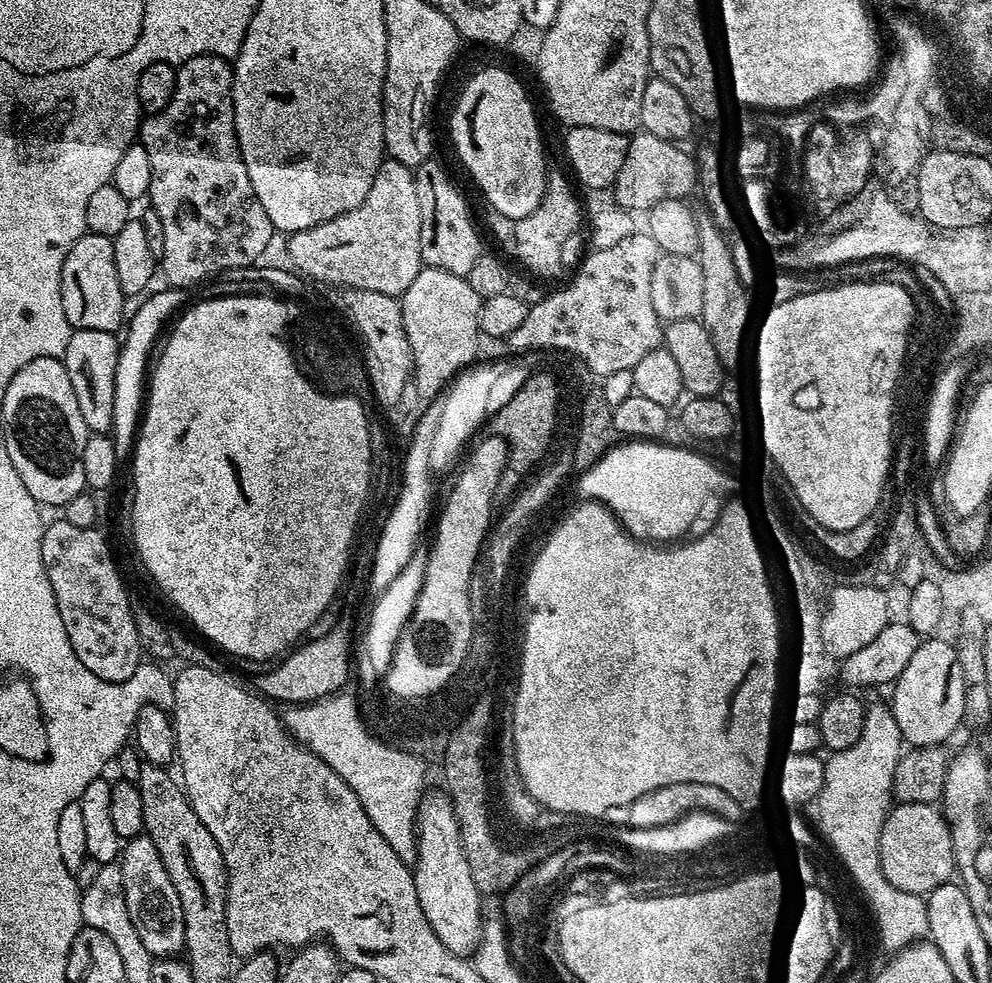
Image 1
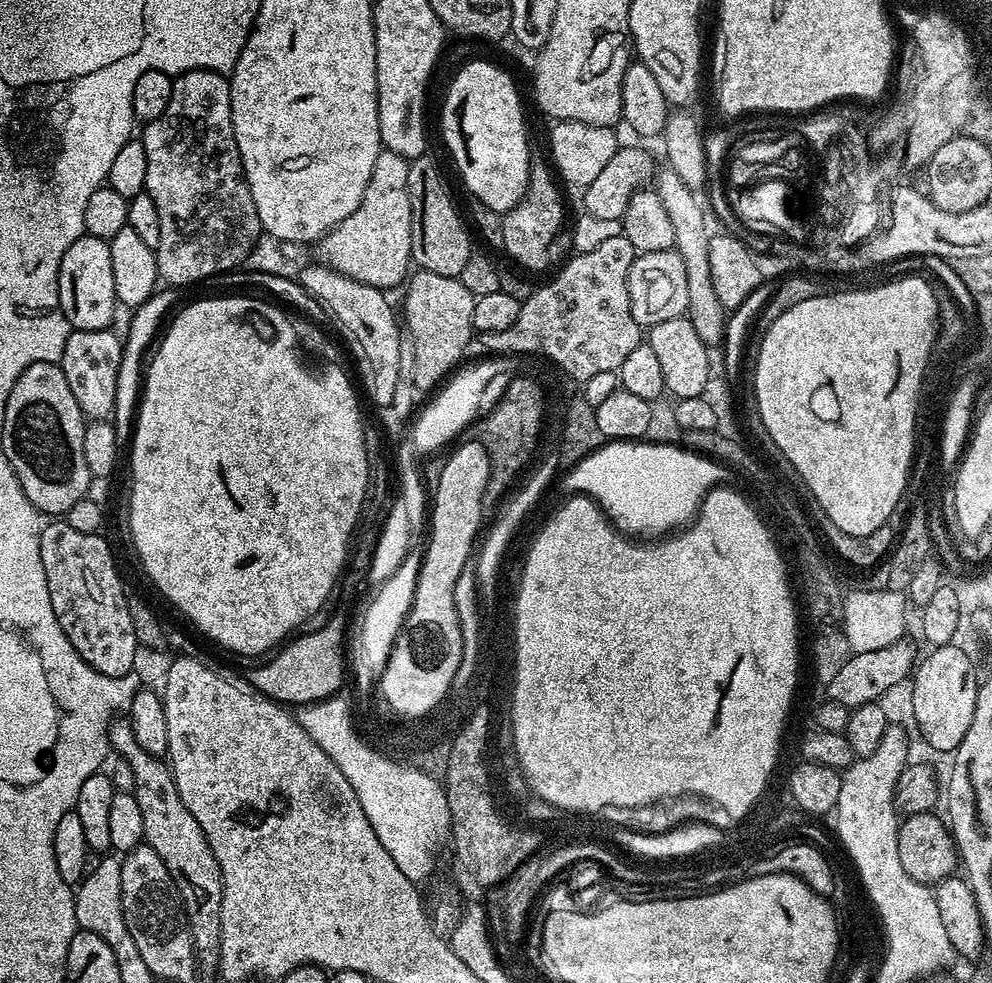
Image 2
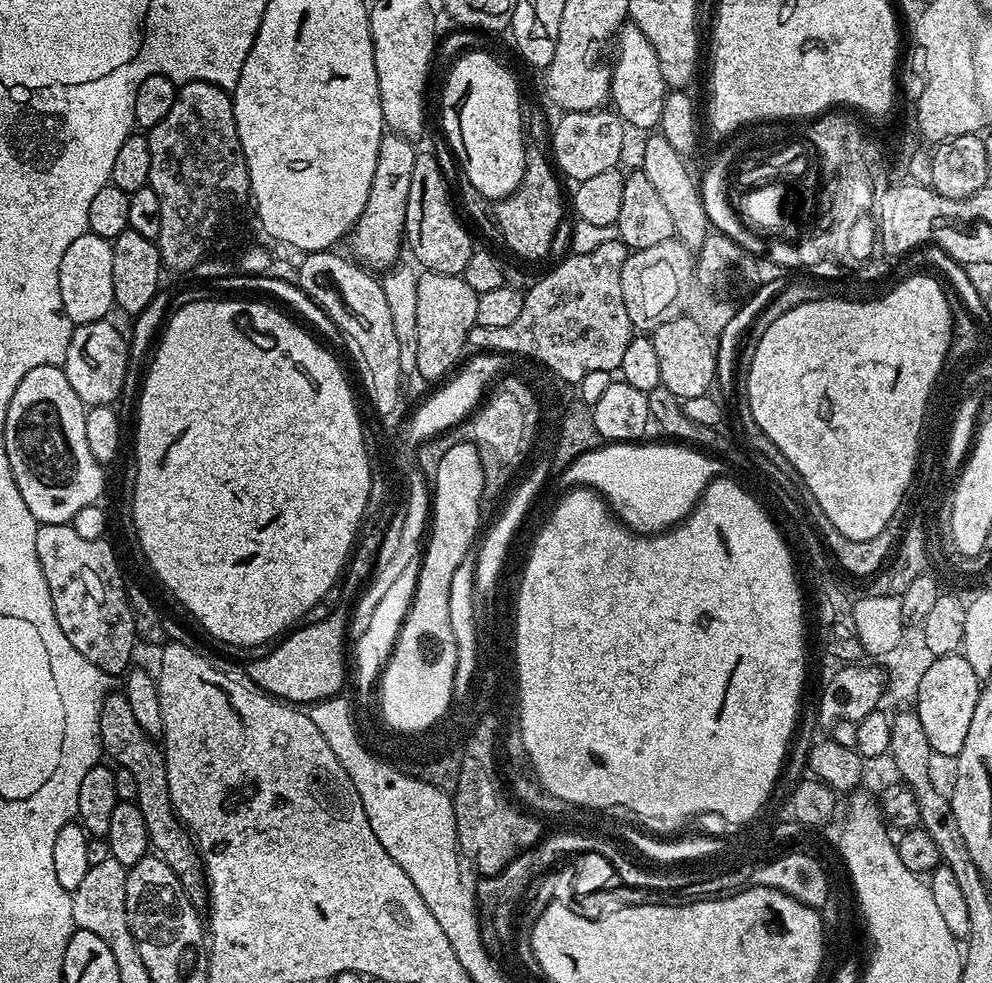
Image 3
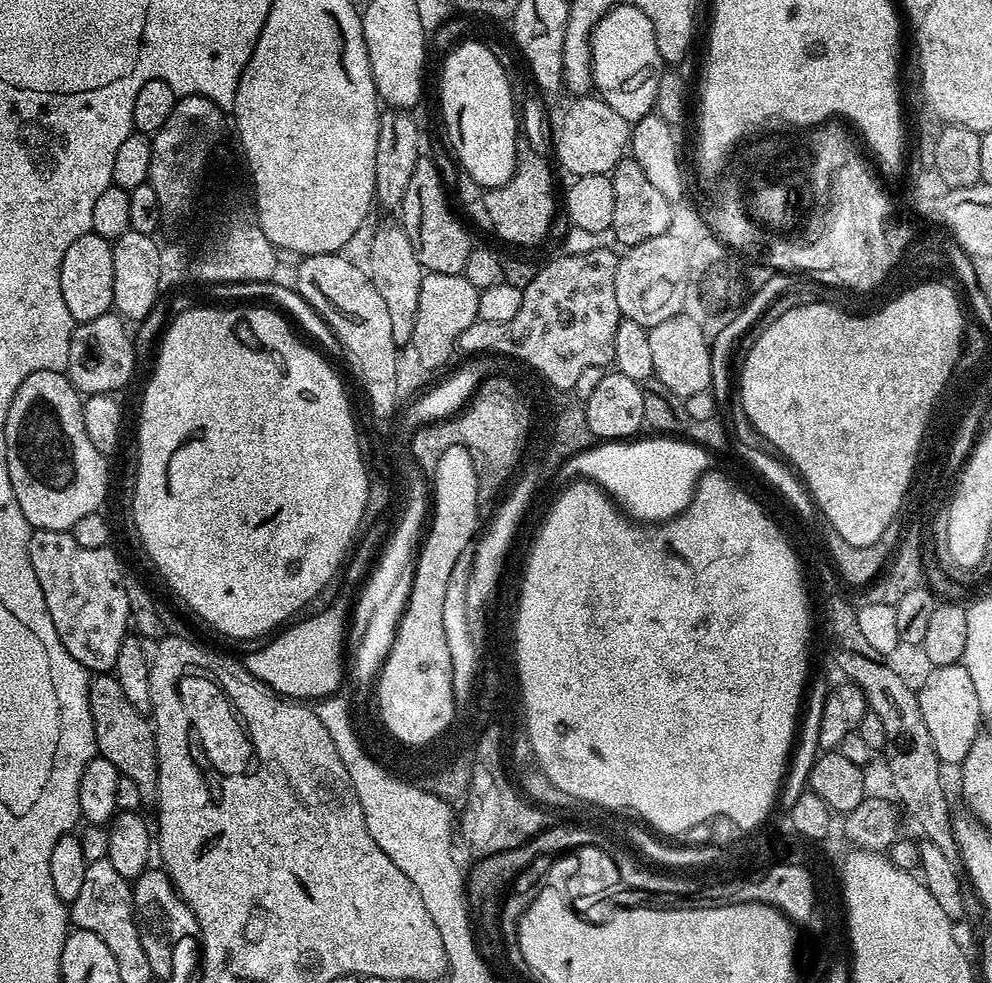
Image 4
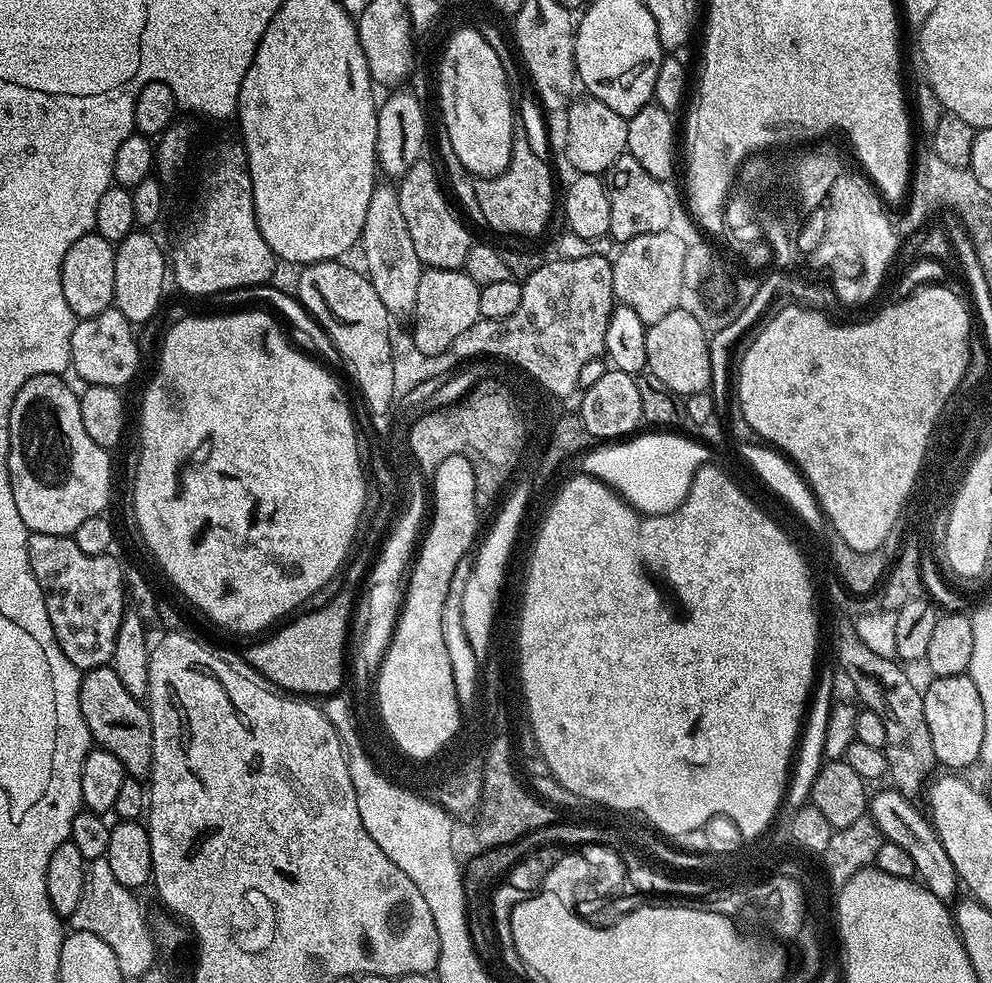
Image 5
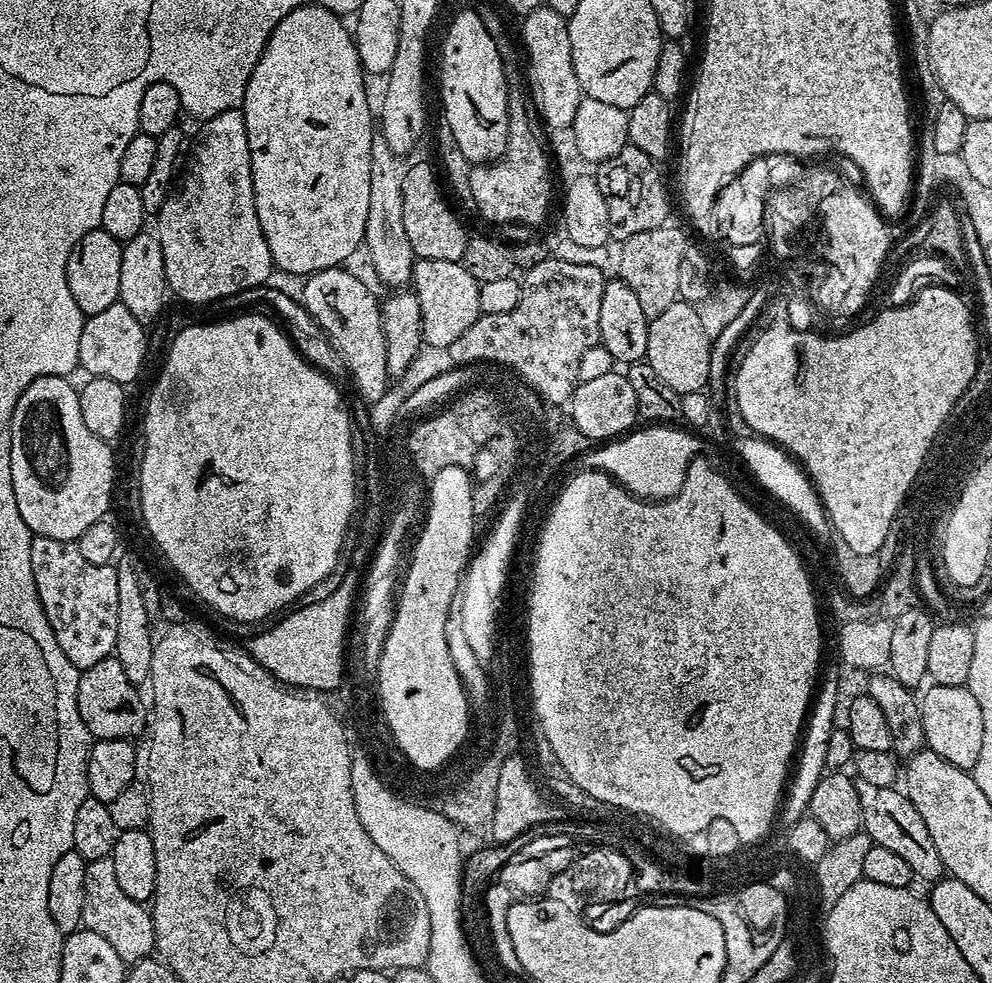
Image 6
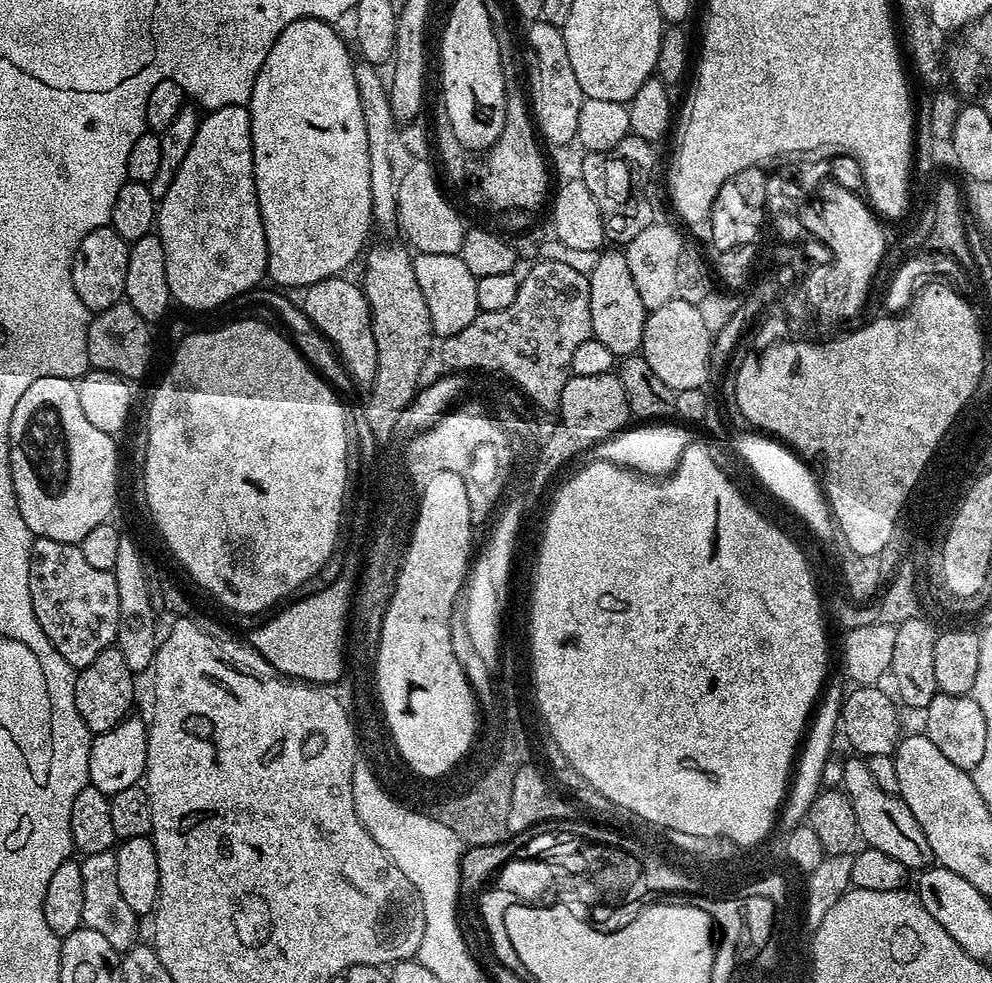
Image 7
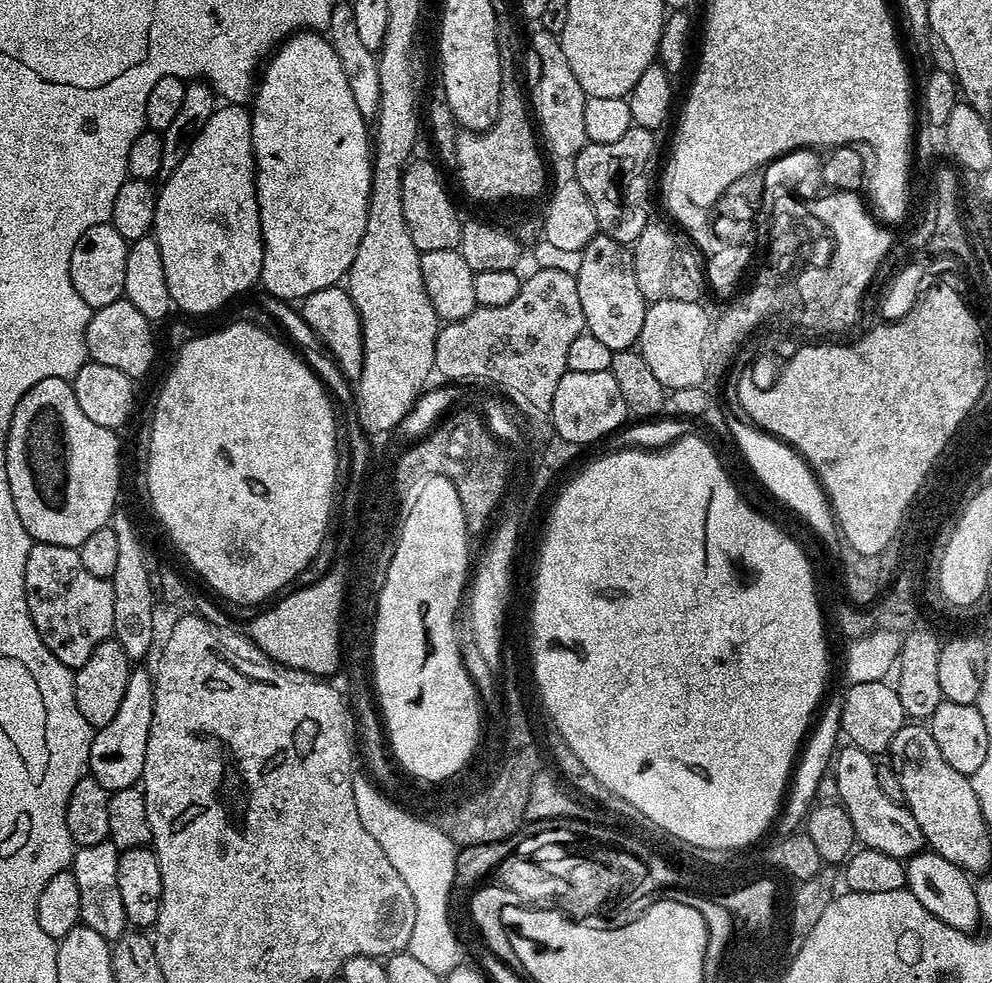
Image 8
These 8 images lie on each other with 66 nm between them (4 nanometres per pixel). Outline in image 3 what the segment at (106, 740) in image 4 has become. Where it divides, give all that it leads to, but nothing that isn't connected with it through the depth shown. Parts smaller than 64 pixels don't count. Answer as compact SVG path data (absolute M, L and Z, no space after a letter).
M123 691L109 692L100 711L100 748L108 751L107 759L113 765L130 770L134 783L138 785L138 794L134 803L142 810L142 818L146 818L148 843L153 853L159 854L166 866L174 870L182 890L188 895L197 910L208 903L208 881L204 874L204 860L196 848L187 828L176 818L170 802L170 788L166 782L166 758L163 747L153 737L138 726L134 714L130 711L130 702Z

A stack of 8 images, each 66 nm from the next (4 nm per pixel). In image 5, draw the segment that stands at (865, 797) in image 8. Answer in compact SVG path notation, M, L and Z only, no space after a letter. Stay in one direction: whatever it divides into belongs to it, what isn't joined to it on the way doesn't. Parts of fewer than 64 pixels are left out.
M891 786L885 788L885 792L880 792L877 796L875 793L871 797L871 820L878 826L881 836L885 840L894 842L894 846L902 846L902 850L906 850L906 854L910 854L910 859L914 861L916 867L919 883L936 895L939 900L951 901L951 896L955 894L956 888L958 889L954 862L950 862L950 854L946 854L938 834L932 829L931 819L923 811L920 813L912 805L915 803L909 797Z

